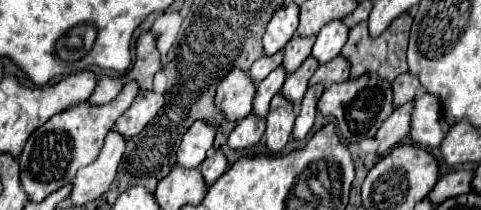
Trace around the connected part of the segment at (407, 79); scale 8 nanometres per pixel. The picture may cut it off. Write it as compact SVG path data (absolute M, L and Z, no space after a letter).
M404 73L392 83L392 89L394 89L394 107L400 107L404 103L414 101L416 91L420 89L420 81L414 75Z

